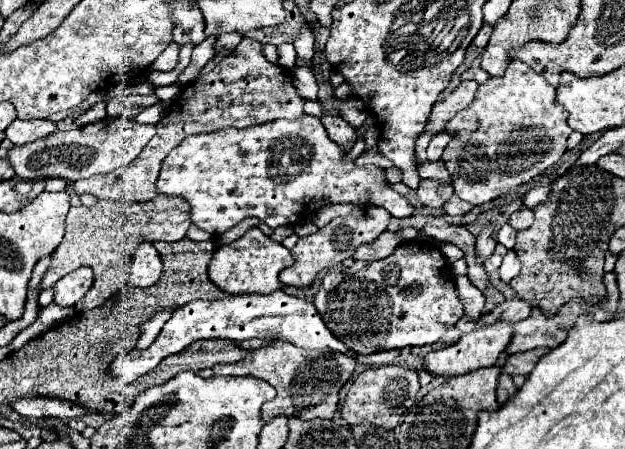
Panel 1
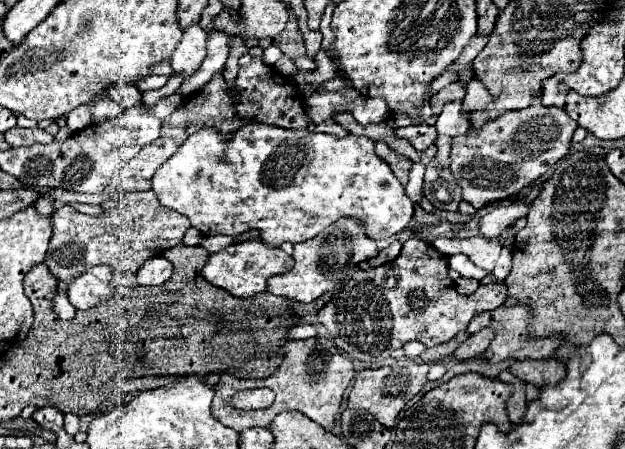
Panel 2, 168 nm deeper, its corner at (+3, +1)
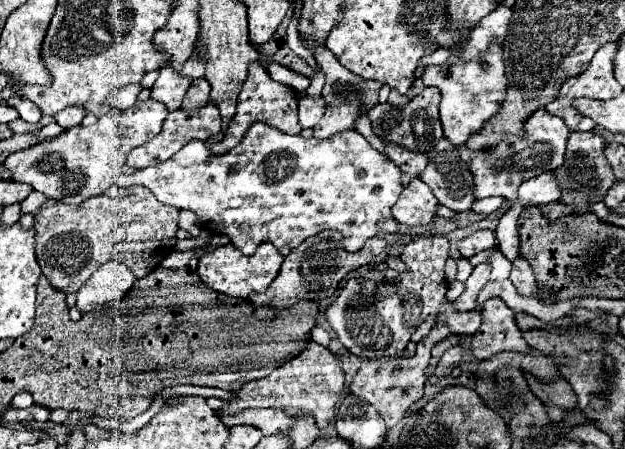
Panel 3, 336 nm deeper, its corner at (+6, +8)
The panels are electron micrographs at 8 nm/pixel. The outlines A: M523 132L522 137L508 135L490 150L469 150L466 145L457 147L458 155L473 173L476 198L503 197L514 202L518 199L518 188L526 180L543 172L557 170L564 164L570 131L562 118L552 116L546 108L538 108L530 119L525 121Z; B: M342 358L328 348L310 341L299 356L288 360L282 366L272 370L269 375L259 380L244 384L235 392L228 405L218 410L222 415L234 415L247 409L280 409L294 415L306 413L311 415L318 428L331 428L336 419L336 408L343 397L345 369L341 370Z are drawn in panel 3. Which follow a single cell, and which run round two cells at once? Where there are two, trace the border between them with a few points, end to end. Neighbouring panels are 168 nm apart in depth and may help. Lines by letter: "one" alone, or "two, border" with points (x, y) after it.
A: one
B: one

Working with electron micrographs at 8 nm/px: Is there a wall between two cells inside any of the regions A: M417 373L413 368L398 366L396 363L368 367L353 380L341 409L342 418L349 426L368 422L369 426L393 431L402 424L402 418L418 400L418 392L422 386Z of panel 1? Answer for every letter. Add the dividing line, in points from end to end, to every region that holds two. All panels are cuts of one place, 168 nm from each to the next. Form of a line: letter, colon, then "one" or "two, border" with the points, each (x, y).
A: one

